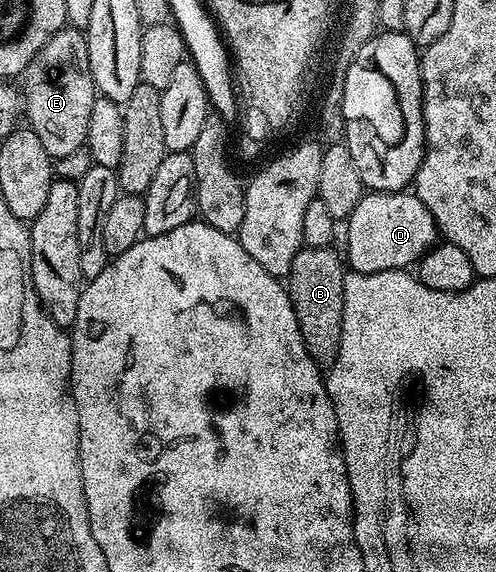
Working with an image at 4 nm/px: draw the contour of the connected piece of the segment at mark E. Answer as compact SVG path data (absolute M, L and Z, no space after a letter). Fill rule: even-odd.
M66 26L56 32L25 67L19 88L23 93L23 116L29 119L27 127L39 134L43 150L54 161L86 147L87 122L99 93L89 65L89 42L82 29Z

